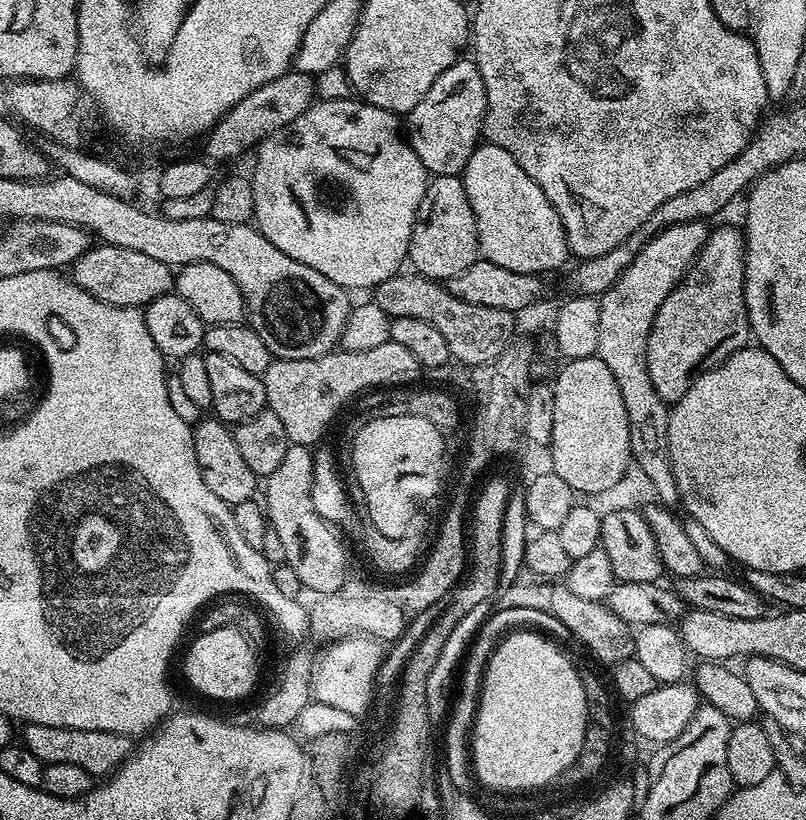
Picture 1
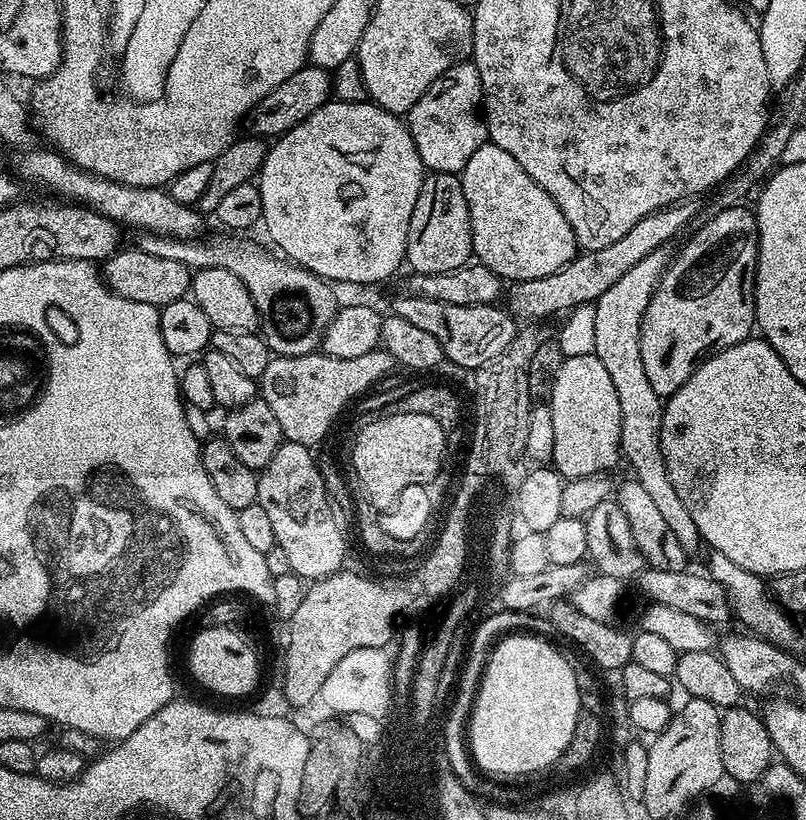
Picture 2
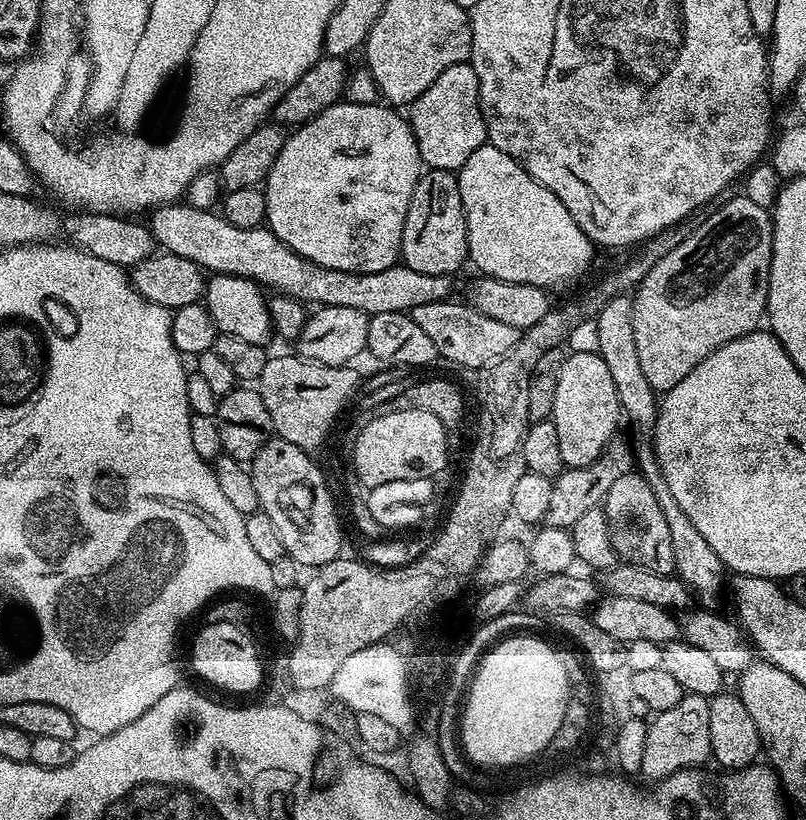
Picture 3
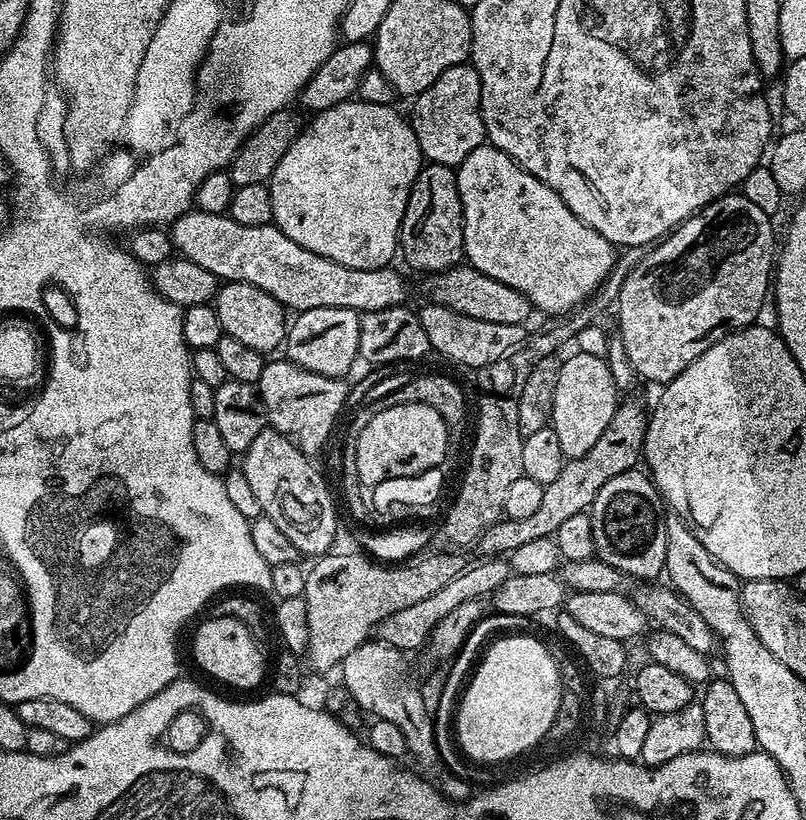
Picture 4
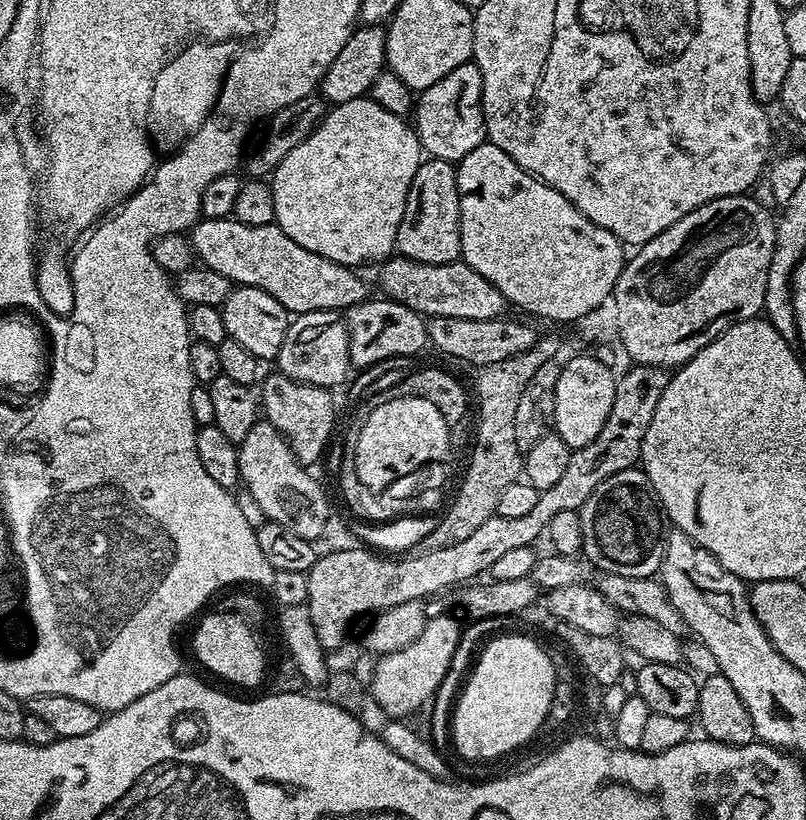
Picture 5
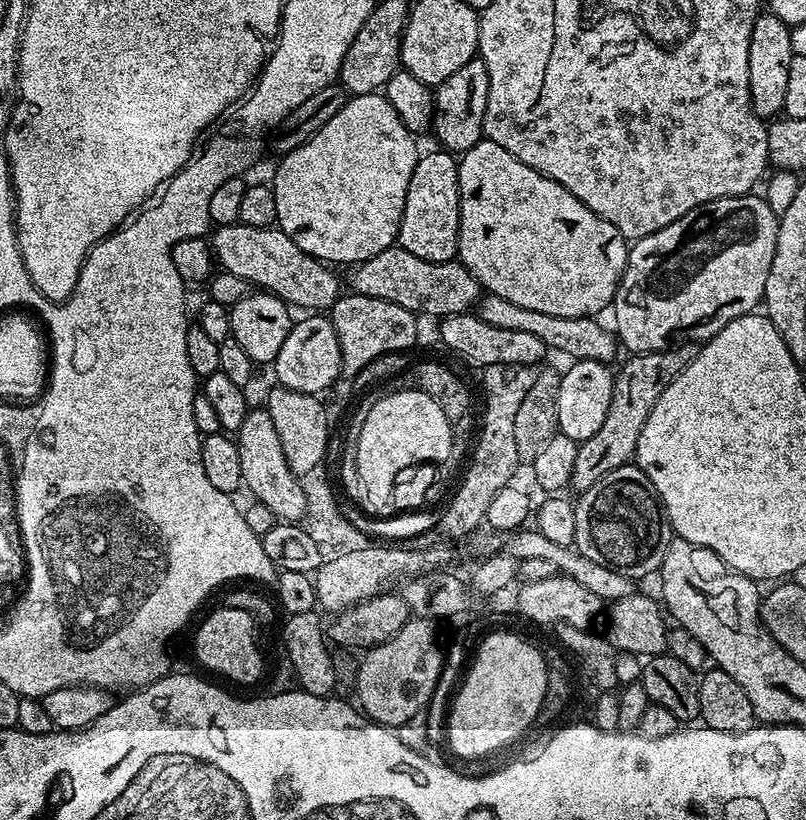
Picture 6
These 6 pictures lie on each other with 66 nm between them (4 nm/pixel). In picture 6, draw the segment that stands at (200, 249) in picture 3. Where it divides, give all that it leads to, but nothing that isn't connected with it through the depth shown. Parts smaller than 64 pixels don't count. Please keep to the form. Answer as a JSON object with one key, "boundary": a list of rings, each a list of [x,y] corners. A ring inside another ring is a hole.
{"boundary":[[[239,222],[222,224],[211,233],[210,243],[215,263],[223,271],[246,278],[246,282],[272,293],[293,309],[331,310],[342,295],[341,277],[339,280],[325,261],[303,252],[279,226],[259,228]]]}

